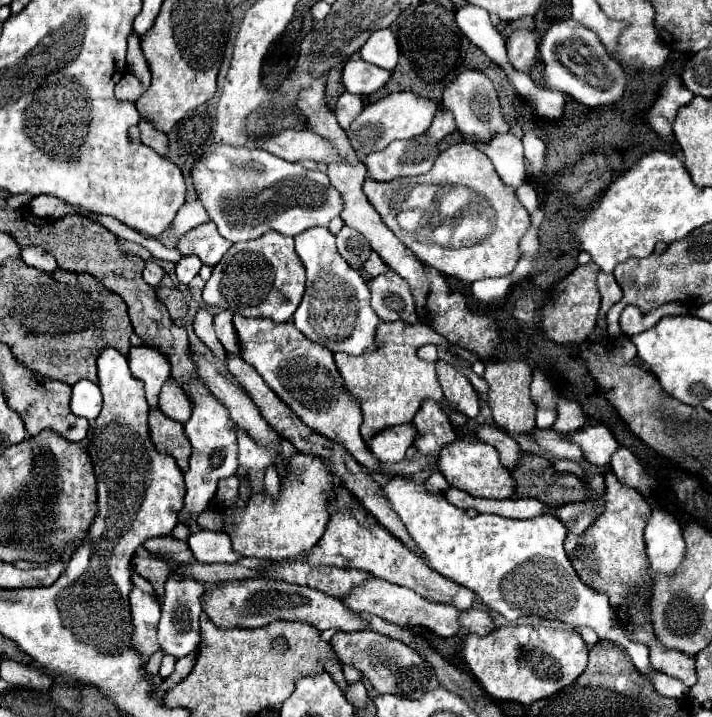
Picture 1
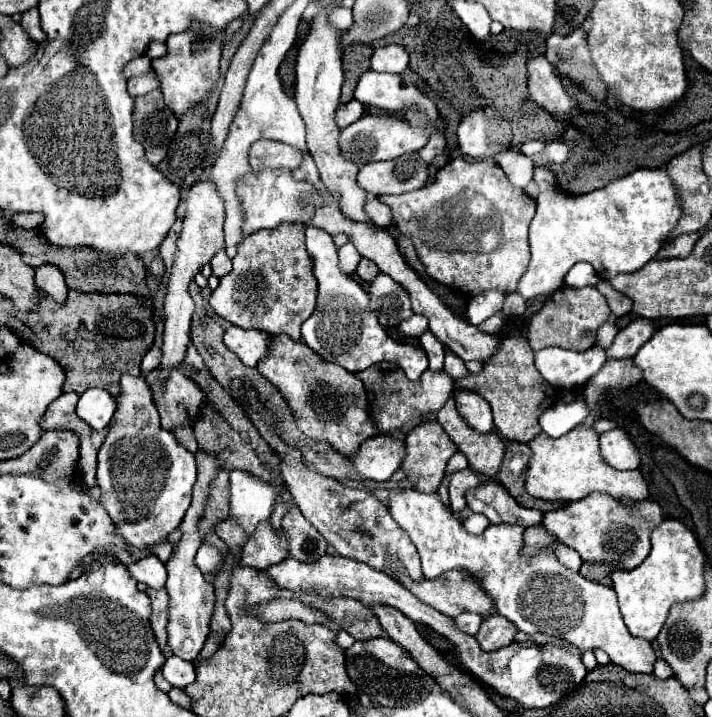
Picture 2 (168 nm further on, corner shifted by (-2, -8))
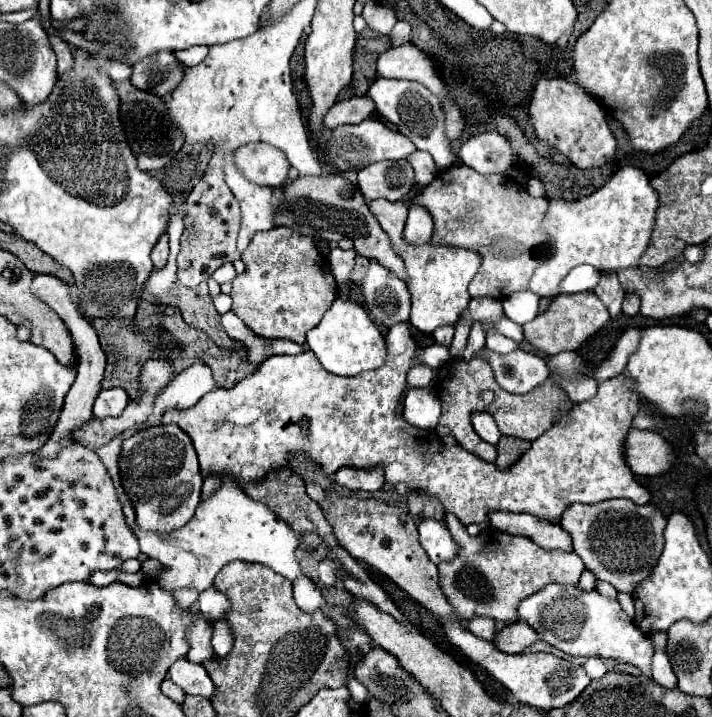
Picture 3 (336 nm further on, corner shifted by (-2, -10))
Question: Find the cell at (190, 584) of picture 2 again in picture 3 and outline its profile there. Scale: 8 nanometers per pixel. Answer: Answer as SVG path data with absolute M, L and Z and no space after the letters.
M197 620L197 624L193 624L193 628L189 630L189 644L191 644L191 650L187 654L187 660L189 662L207 662L207 660L213 660L215 658L215 652L213 652L213 646L211 646L211 624L207 620Z

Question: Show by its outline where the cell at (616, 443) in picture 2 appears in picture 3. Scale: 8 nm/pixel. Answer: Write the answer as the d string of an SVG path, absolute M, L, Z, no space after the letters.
M633 428L625 440L625 460L639 476L659 476L673 466L675 452L661 434Z

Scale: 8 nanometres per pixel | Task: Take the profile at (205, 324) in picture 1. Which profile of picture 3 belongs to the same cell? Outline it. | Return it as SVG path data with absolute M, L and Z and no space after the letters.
M305 480L305 484L307 484L307 494L309 494L315 502L325 502L325 500L327 500L327 494L321 490L319 484L315 484L313 480Z

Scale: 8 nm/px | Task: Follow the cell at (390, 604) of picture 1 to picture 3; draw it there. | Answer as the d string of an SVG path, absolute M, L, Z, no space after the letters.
M473 618L471 622L469 622L469 630L475 634L475 636L479 636L479 638L483 638L483 640L495 640L495 634L497 634L497 628L495 628L495 622L491 620L491 618Z

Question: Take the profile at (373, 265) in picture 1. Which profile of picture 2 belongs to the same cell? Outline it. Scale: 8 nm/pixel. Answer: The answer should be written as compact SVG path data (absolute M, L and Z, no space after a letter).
M363 258L363 260L359 262L359 266L357 266L357 276L359 276L361 280L365 280L365 282L371 282L371 280L377 276L377 272L379 272L379 268L375 266L375 262L371 262L371 260L367 260L367 258Z

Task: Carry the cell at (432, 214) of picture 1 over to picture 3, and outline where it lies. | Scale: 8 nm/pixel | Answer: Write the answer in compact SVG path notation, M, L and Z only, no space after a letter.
M465 164L437 176L419 196L421 206L425 206L433 220L433 244L461 246L479 252L481 268L473 282L469 284L471 298L507 298L513 292L525 290L535 268L541 264L541 246L545 234L541 232L541 222L547 212L547 198L533 198L525 186L501 174L481 176Z

